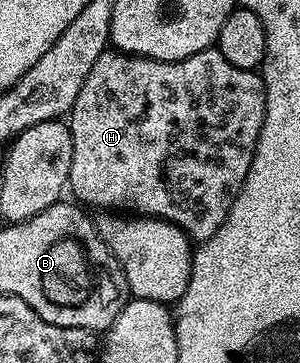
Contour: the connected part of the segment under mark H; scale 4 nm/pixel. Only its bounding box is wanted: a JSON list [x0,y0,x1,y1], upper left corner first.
[67,48,265,243]

